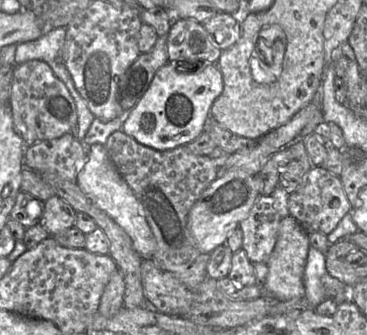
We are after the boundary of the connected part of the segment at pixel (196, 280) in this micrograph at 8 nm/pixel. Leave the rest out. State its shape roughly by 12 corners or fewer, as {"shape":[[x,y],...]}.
{"shape":[[122,130],[104,147],[156,241],[156,265],[191,292],[209,254],[187,216],[219,175],[185,145]]}

